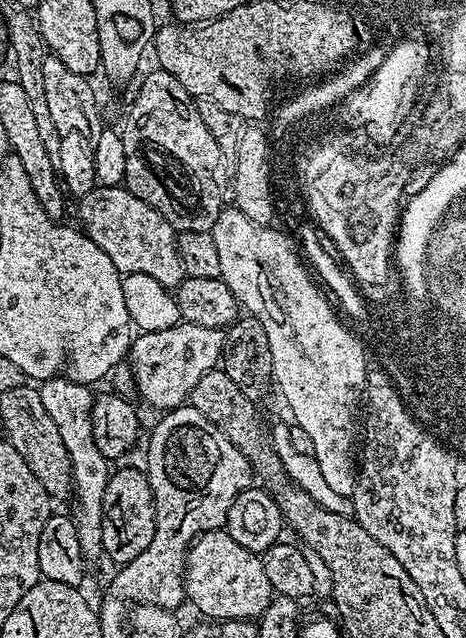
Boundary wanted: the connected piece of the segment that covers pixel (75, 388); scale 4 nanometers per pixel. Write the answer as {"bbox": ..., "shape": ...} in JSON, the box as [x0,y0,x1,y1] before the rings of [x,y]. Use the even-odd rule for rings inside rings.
{"bbox":[38,375,110,558],"shape":[[[67,375],[51,377],[49,381],[39,386],[38,392],[42,399],[42,407],[54,419],[58,426],[58,435],[62,435],[62,443],[66,443],[68,458],[72,464],[72,488],[76,497],[76,510],[71,510],[70,516],[76,524],[78,543],[82,547],[85,558],[100,557],[104,552],[102,547],[102,527],[104,526],[104,496],[106,483],[110,476],[109,458],[98,451],[98,443],[94,443],[94,427],[92,426],[93,390],[72,380]]]}

